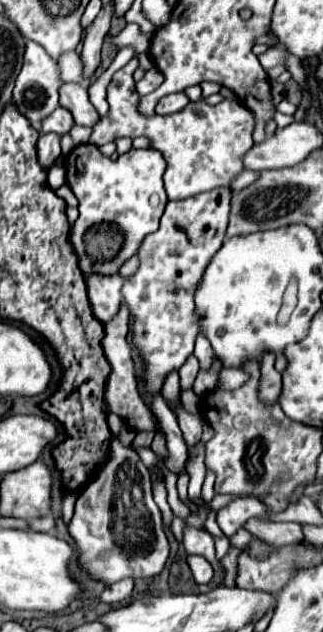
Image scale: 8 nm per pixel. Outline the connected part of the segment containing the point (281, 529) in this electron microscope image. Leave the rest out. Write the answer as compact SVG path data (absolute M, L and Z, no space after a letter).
M251 518L243 527L271 545L281 546L304 541L301 525L295 522L276 523L260 518Z

